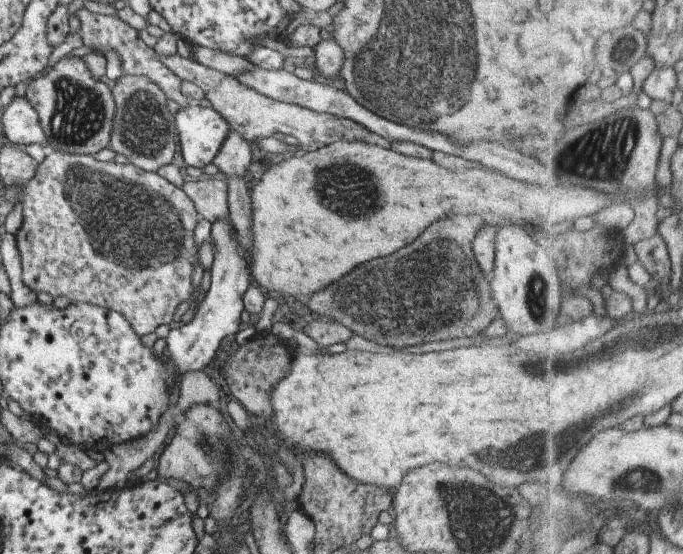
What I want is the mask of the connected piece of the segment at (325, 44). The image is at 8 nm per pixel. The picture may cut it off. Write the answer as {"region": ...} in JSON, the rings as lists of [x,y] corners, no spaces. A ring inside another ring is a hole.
{"region":[[[333,37],[330,40],[321,39],[313,48],[314,55],[310,62],[314,70],[323,77],[334,80],[340,75],[342,64],[344,64],[342,48],[338,46],[338,42]]]}

